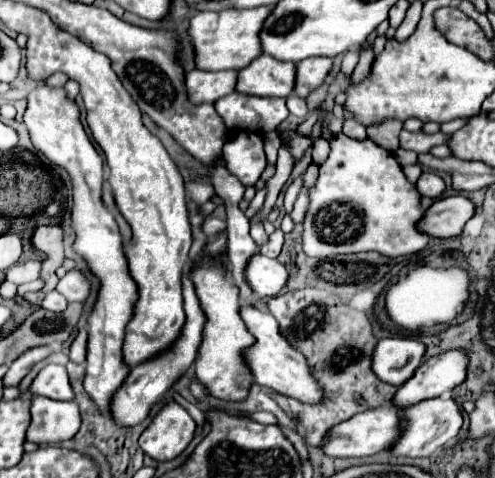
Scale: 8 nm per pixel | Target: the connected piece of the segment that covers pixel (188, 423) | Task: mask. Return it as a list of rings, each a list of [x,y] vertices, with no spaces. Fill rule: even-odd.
[[[172,400],[158,410],[148,428],[142,432],[140,448],[158,462],[172,460],[190,444],[194,430],[196,422],[192,416],[176,400]]]

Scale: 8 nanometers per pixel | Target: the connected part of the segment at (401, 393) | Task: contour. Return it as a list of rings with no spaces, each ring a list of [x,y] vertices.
[[[448,350],[422,362],[414,376],[396,390],[392,404],[404,410],[422,400],[450,394],[458,384],[464,382],[466,364],[468,358],[464,350]]]

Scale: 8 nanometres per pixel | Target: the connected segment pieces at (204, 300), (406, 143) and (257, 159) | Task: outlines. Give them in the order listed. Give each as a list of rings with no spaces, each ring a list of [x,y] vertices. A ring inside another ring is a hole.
[[[202,258],[198,262],[198,268],[192,272],[192,280],[198,290],[200,304],[208,316],[208,322],[204,326],[204,338],[200,344],[200,356],[194,362],[194,370],[198,380],[208,388],[210,394],[222,400],[244,400],[248,394],[252,380],[252,374],[244,366],[242,360],[242,350],[254,342],[252,334],[246,330],[238,308],[240,308],[240,298],[238,298],[238,288],[232,286],[228,278],[224,278],[224,270],[214,262],[208,262]]]
[[[402,130],[400,148],[420,154],[420,152],[430,152],[432,146],[448,144],[448,140],[450,140],[450,136],[442,134],[442,132],[430,136],[430,134],[424,134],[424,132],[406,132],[406,130]]]
[[[236,130],[224,144],[224,160],[228,172],[236,176],[244,186],[256,184],[266,166],[260,132]]]

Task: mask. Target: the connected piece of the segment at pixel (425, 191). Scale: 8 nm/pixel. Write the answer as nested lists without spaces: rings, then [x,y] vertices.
[[[422,170],[422,176],[418,178],[416,182],[416,188],[422,196],[428,196],[428,198],[440,198],[442,192],[444,192],[444,180],[432,172],[432,170]]]

